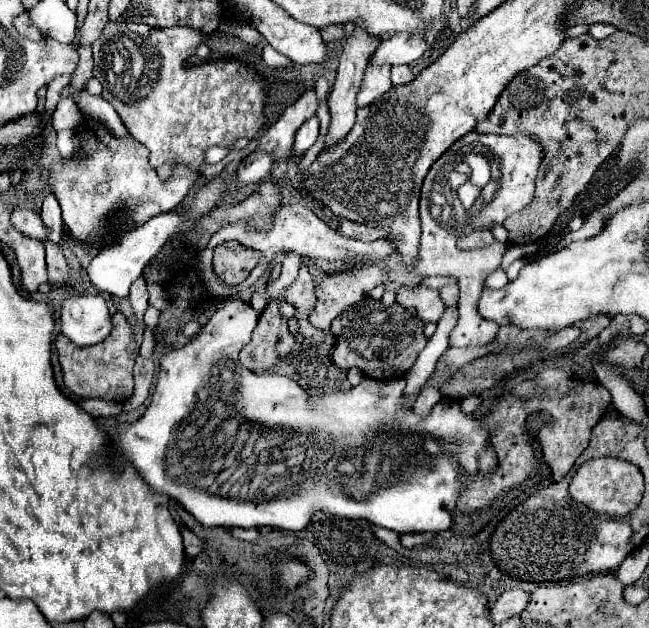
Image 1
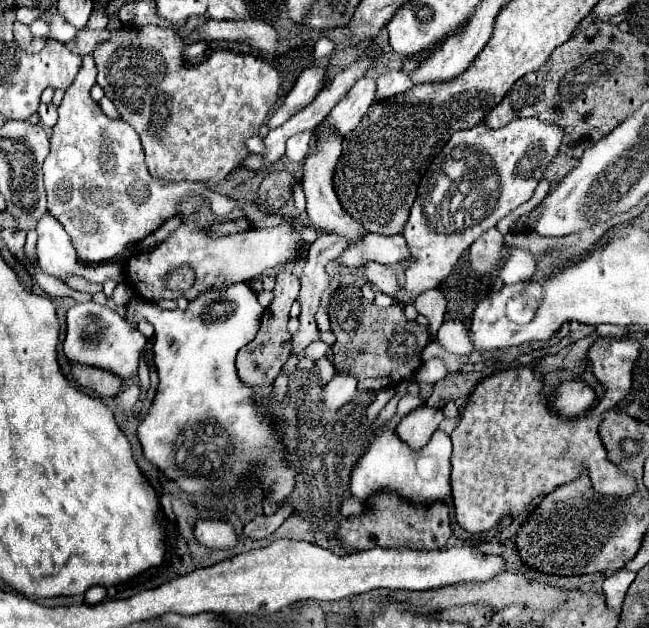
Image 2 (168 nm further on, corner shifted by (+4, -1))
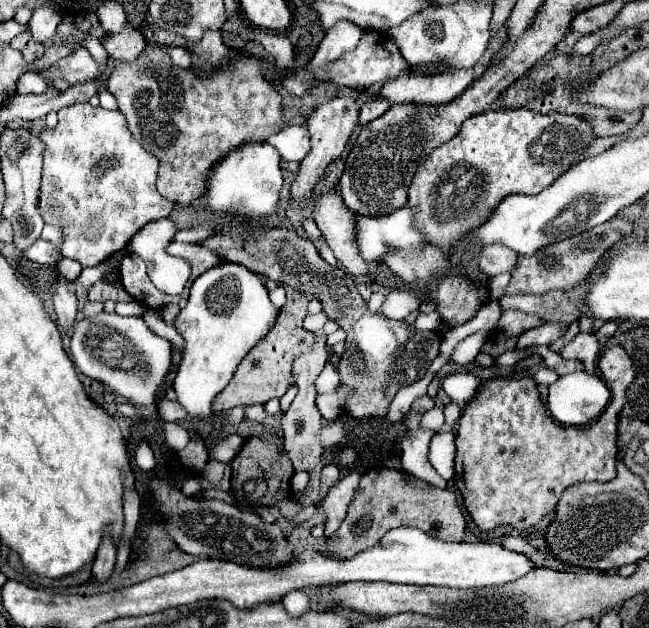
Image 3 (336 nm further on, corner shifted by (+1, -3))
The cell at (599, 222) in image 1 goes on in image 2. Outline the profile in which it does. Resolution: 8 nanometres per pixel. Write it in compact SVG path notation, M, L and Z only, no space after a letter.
M511 251L509 259L499 271L503 283L519 283L523 279L530 279L535 273L536 261L527 251Z

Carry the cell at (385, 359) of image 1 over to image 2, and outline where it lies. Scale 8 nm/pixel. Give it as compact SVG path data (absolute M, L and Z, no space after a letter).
M343 285L331 295L329 309L329 321L331 329L337 337L337 343L333 345L333 365L341 373L349 373L359 381L359 389L363 391L381 391L387 387L397 387L403 379L409 379L421 365L421 353L429 341L427 327L421 327L415 321L405 319L403 309L399 303L393 303L387 309L377 309L371 301L361 297L359 287Z

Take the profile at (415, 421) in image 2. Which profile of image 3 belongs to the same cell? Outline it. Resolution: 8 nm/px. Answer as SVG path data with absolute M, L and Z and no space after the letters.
M422 427L406 431L406 435L402 437L402 465L404 471L408 471L410 475L416 475L426 483L444 489L446 487L444 479L432 469L428 461L428 447L434 435L436 433L432 429L422 429Z

